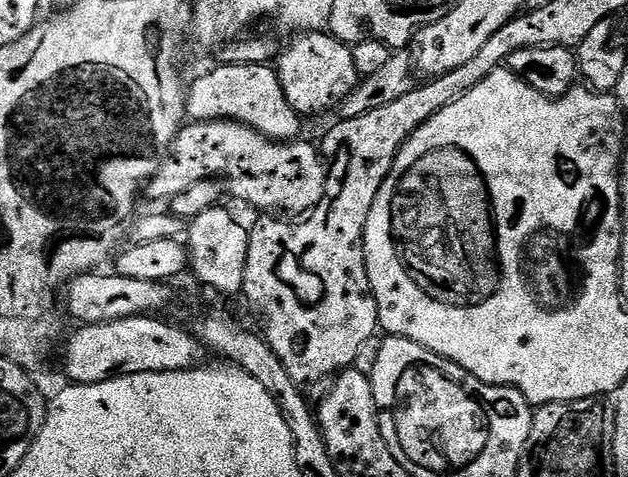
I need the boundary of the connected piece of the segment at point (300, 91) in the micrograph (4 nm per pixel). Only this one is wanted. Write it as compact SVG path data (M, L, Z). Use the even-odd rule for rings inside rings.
M301 31L293 35L288 45L274 61L276 76L280 79L286 102L301 118L320 116L323 112L339 109L340 102L360 83L361 77L354 66L352 48L327 31Z

